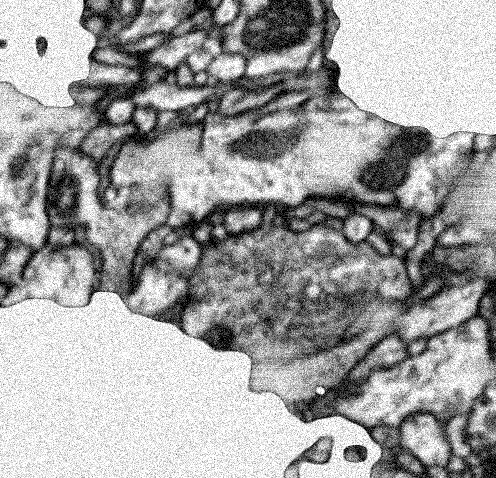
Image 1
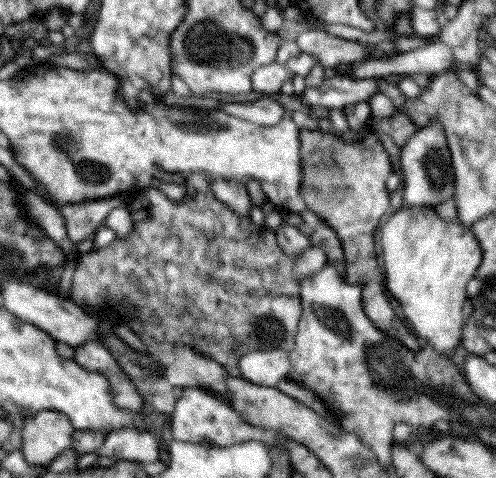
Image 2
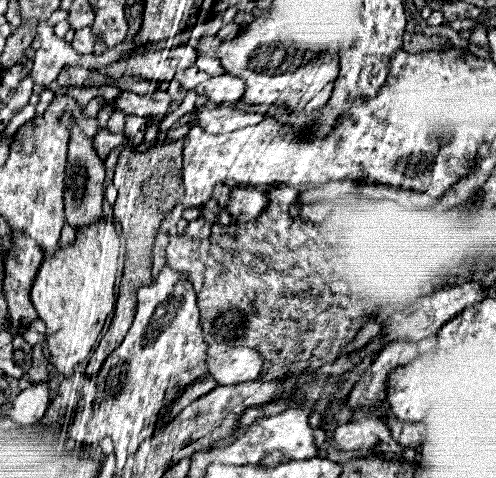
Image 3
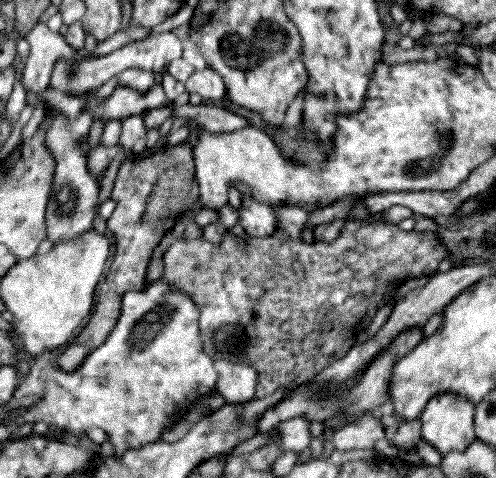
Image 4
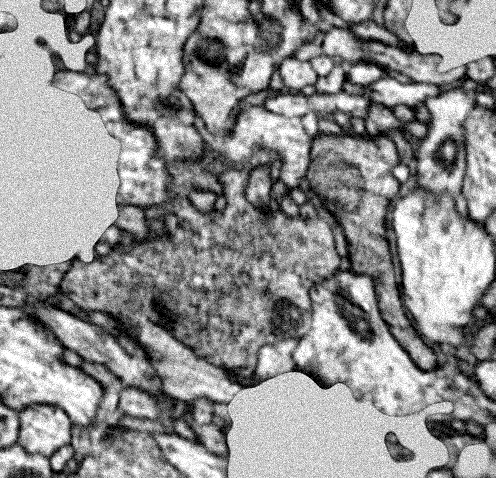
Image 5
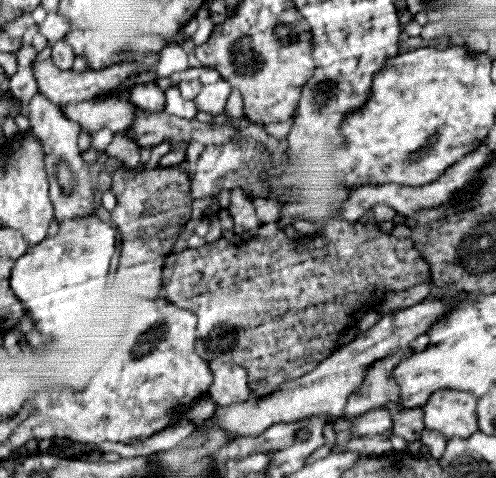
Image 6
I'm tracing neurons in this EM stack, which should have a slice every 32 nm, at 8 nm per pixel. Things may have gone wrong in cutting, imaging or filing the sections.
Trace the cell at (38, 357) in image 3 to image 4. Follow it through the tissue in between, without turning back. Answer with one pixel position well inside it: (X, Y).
(6, 355)

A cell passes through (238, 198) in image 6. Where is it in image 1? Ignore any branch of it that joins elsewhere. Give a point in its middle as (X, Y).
(237, 221)

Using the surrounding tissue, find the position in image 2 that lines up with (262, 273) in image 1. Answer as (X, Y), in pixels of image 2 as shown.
(217, 253)

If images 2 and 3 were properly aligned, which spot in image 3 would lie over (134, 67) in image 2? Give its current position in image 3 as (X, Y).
(371, 44)

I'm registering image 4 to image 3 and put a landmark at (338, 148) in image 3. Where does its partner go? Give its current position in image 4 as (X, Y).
(335, 165)

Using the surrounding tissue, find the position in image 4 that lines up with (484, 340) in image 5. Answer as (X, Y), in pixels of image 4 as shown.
(5, 344)

